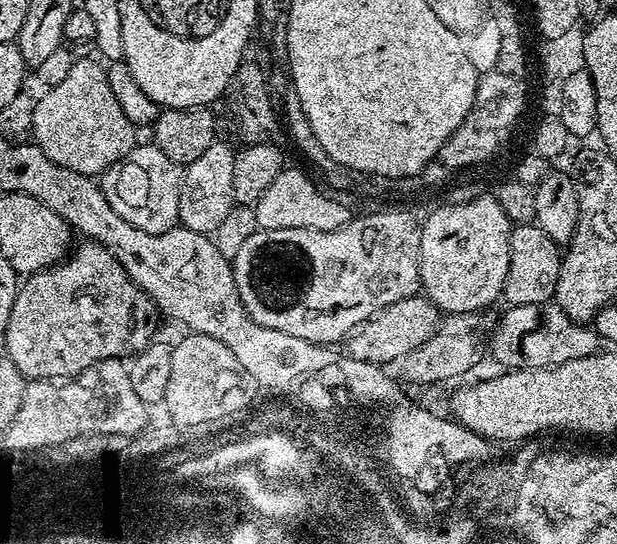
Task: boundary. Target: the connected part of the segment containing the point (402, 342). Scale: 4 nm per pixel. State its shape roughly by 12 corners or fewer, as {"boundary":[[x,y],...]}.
{"boundary":[[406,297],[362,321],[346,356],[380,367],[423,343],[440,310]]}

